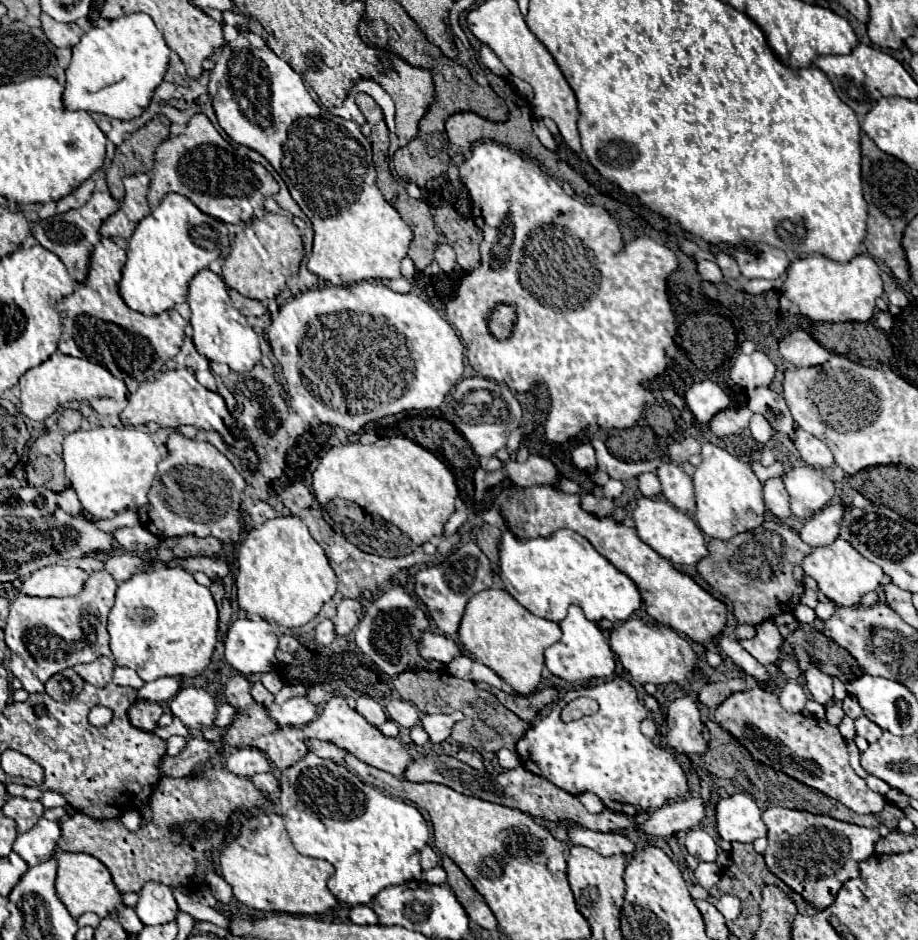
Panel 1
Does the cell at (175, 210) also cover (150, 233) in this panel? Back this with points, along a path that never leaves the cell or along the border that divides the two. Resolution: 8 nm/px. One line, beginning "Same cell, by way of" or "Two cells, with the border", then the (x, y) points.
Same cell, by way of (166, 228)

